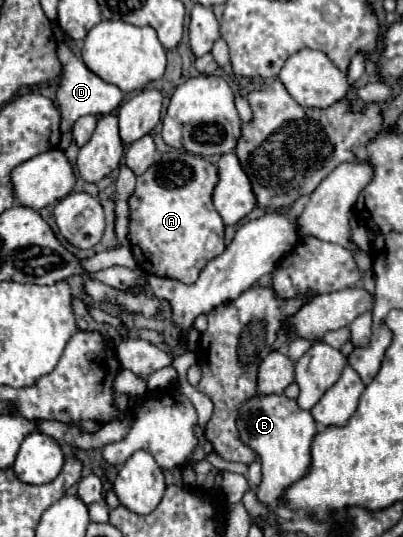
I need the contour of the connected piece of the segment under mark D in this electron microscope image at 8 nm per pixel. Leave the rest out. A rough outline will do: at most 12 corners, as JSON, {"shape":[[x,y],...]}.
{"shape":[[58,45],[62,131],[112,113],[124,93]]}

